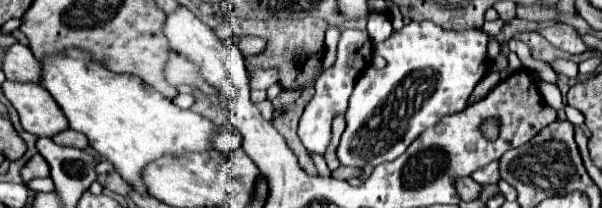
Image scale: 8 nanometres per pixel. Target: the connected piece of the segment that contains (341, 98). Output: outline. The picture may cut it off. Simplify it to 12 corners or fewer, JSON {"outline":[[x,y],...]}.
{"outline":[[343,32],[335,62],[315,82],[299,138],[323,154],[373,56],[365,32]]}

